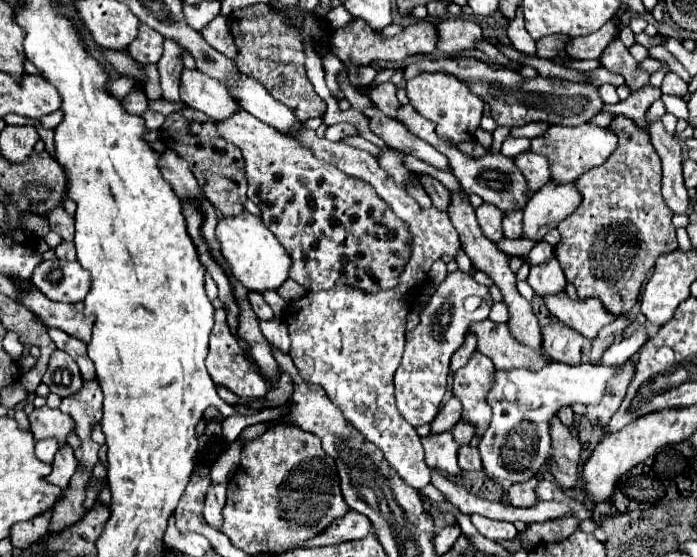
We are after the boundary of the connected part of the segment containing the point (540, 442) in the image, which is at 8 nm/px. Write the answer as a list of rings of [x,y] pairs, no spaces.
[[[550,362],[542,370],[496,370],[496,384],[488,396],[492,404],[492,424],[478,444],[484,472],[492,478],[506,482],[528,482],[534,478],[546,458],[550,456],[550,436],[548,422],[562,408],[572,404],[598,404],[604,396],[606,382],[620,372],[616,366],[602,364],[578,364],[568,366],[560,362]]]

